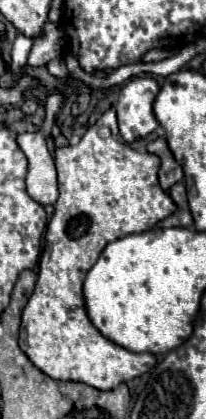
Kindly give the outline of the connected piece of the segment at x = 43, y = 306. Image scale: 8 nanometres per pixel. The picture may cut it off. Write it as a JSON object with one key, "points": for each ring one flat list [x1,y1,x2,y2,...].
{"points":[[107,109,103,117,87,129,87,133,81,137,77,145,67,145,61,149,55,149,55,167,59,175,59,199,55,203,55,213,47,225,45,233,45,245,39,261,39,275,37,285,23,309,23,321,21,321,21,333,19,333,19,347,21,351,31,359,31,363,57,381,79,381,85,385,91,385,95,389,107,391,115,389,119,383,129,381,133,377,143,375,153,363,155,357,149,353,131,353,109,339,105,339,89,321,85,311,85,299,83,299,83,273,87,273,95,261,99,259,103,247,113,241,121,239,131,233,143,233,153,229,159,221,169,217,175,211,175,205,171,197,159,187,157,171,159,171,159,157,151,153,139,153,131,149,125,143,119,143,115,135,109,135,103,139,99,135,101,127,115,129,115,109]]}

